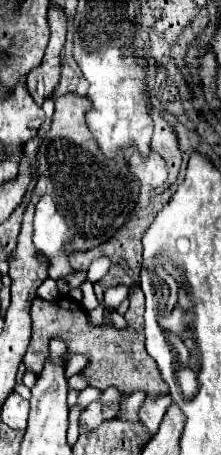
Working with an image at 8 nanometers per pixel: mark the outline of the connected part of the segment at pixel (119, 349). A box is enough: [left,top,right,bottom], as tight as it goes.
[22,284,168,398]

